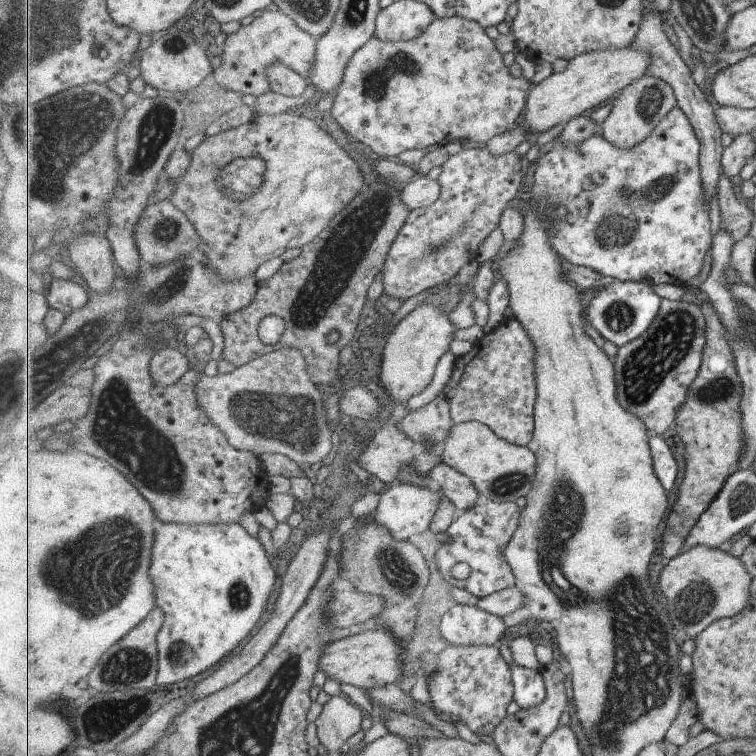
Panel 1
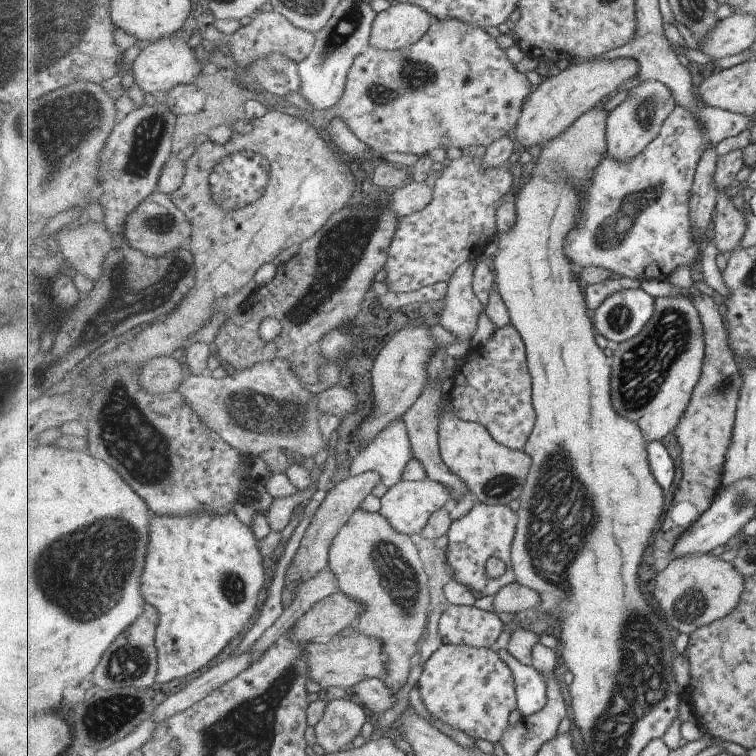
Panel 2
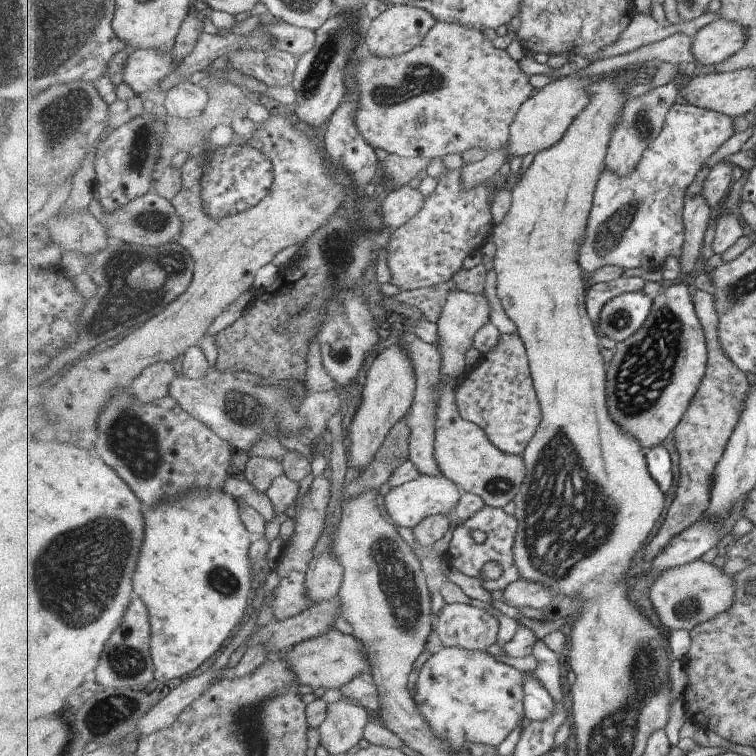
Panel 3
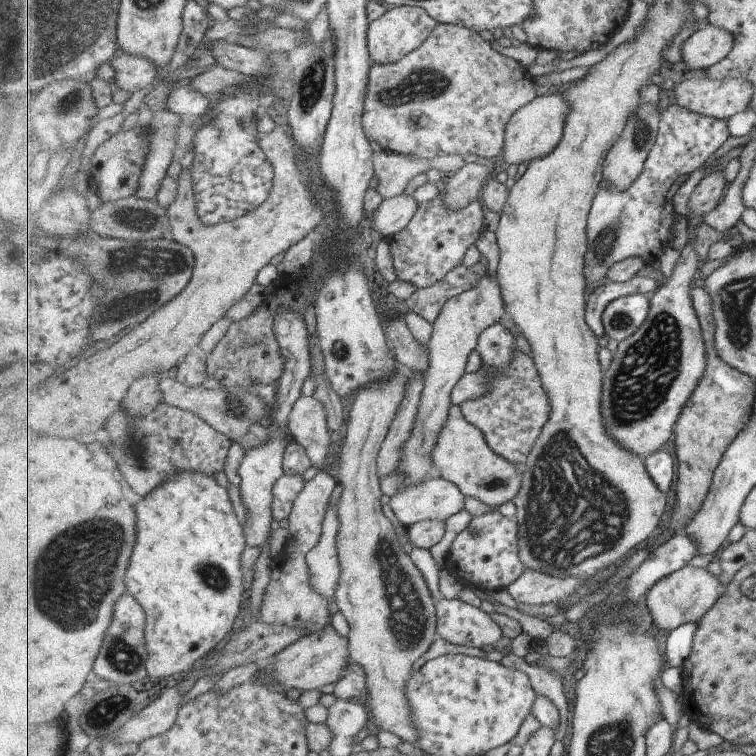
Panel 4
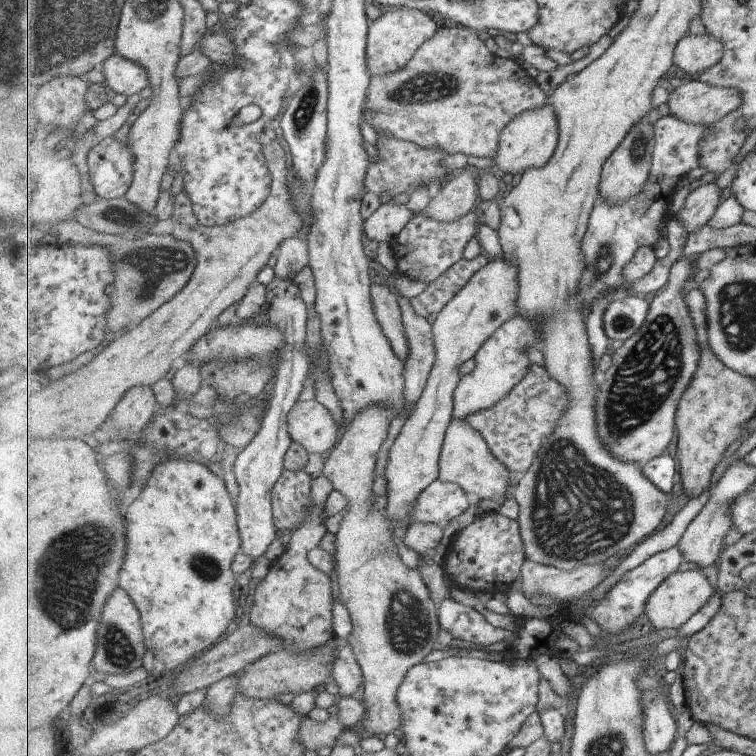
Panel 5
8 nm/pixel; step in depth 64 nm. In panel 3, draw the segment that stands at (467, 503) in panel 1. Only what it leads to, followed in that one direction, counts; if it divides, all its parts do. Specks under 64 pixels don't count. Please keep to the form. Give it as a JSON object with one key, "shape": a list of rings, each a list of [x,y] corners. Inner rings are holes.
{"shape":[[[403,330],[399,342],[405,346],[413,368],[417,372],[417,392],[413,406],[407,413],[407,424],[411,428],[411,440],[409,440],[409,459],[411,459],[423,475],[437,476],[441,472],[439,462],[435,458],[435,436],[438,420],[438,403],[439,394],[437,394],[437,386],[443,380],[443,354],[437,350],[437,346],[425,342],[415,332]]]}

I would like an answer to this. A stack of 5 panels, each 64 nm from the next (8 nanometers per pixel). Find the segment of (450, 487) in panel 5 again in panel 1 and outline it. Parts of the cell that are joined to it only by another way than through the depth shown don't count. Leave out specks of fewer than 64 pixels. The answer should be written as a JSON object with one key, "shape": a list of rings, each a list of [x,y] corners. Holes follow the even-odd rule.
{"shape":[[[394,483],[380,495],[380,503],[375,508],[374,518],[379,526],[387,528],[395,540],[411,540],[417,534],[430,530],[436,512],[440,510],[445,492],[439,486],[421,488],[421,484]]]}

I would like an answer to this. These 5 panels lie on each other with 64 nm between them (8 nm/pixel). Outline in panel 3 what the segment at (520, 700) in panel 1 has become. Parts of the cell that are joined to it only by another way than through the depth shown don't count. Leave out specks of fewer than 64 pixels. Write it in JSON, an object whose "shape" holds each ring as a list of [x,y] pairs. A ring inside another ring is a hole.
{"shape":[[[525,671],[525,712],[531,720],[547,720],[555,712],[554,698],[545,690],[545,686],[535,676],[535,671]]]}

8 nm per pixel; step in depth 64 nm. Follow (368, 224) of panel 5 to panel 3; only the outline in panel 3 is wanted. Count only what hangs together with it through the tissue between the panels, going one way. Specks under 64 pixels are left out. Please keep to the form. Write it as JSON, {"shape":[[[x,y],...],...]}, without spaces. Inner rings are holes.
{"shape":[[[411,186],[382,196],[378,214],[383,227],[396,231],[403,224],[407,224],[414,215],[419,214],[425,202],[426,197],[421,194],[421,190]]]}

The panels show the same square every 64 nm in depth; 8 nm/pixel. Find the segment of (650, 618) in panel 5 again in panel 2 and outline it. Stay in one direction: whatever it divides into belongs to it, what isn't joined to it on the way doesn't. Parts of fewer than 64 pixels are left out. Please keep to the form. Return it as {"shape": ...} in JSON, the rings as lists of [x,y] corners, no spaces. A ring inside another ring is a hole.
{"shape":[[[697,554],[697,556],[683,556],[672,560],[669,564],[656,575],[654,592],[656,601],[663,610],[665,617],[669,618],[669,624],[678,633],[693,634],[701,626],[711,624],[715,620],[723,618],[735,611],[741,602],[741,596],[745,590],[745,575],[741,574],[740,569],[735,568],[733,563],[721,560],[715,554]]]}

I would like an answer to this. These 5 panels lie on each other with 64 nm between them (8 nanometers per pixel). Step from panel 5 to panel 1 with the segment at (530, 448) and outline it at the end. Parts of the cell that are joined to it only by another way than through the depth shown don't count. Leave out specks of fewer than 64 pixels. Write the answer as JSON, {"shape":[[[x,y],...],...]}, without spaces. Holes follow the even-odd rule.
{"shape":[[[506,319],[493,332],[485,333],[472,350],[459,356],[442,392],[457,424],[479,421],[511,444],[527,446],[536,434],[537,373],[535,342],[521,321]]]}

